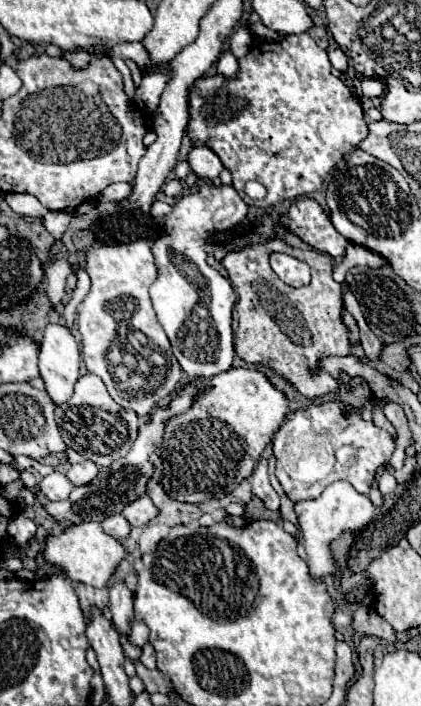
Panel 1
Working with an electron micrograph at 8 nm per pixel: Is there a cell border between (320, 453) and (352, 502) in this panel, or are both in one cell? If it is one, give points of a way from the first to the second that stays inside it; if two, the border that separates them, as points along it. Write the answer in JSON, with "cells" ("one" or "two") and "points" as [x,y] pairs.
{"cells":"two","points":[[294,504],[319,498],[329,485],[340,480],[348,481],[359,493],[368,495]]}

